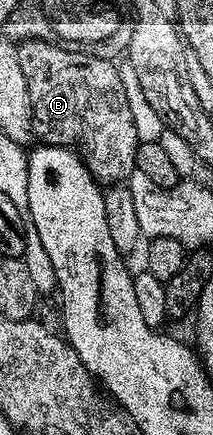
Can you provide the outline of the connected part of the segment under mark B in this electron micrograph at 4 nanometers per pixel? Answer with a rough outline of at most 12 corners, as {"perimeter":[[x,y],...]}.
{"perimeter":[[20,42],[33,133],[102,186],[139,142],[116,64]]}

